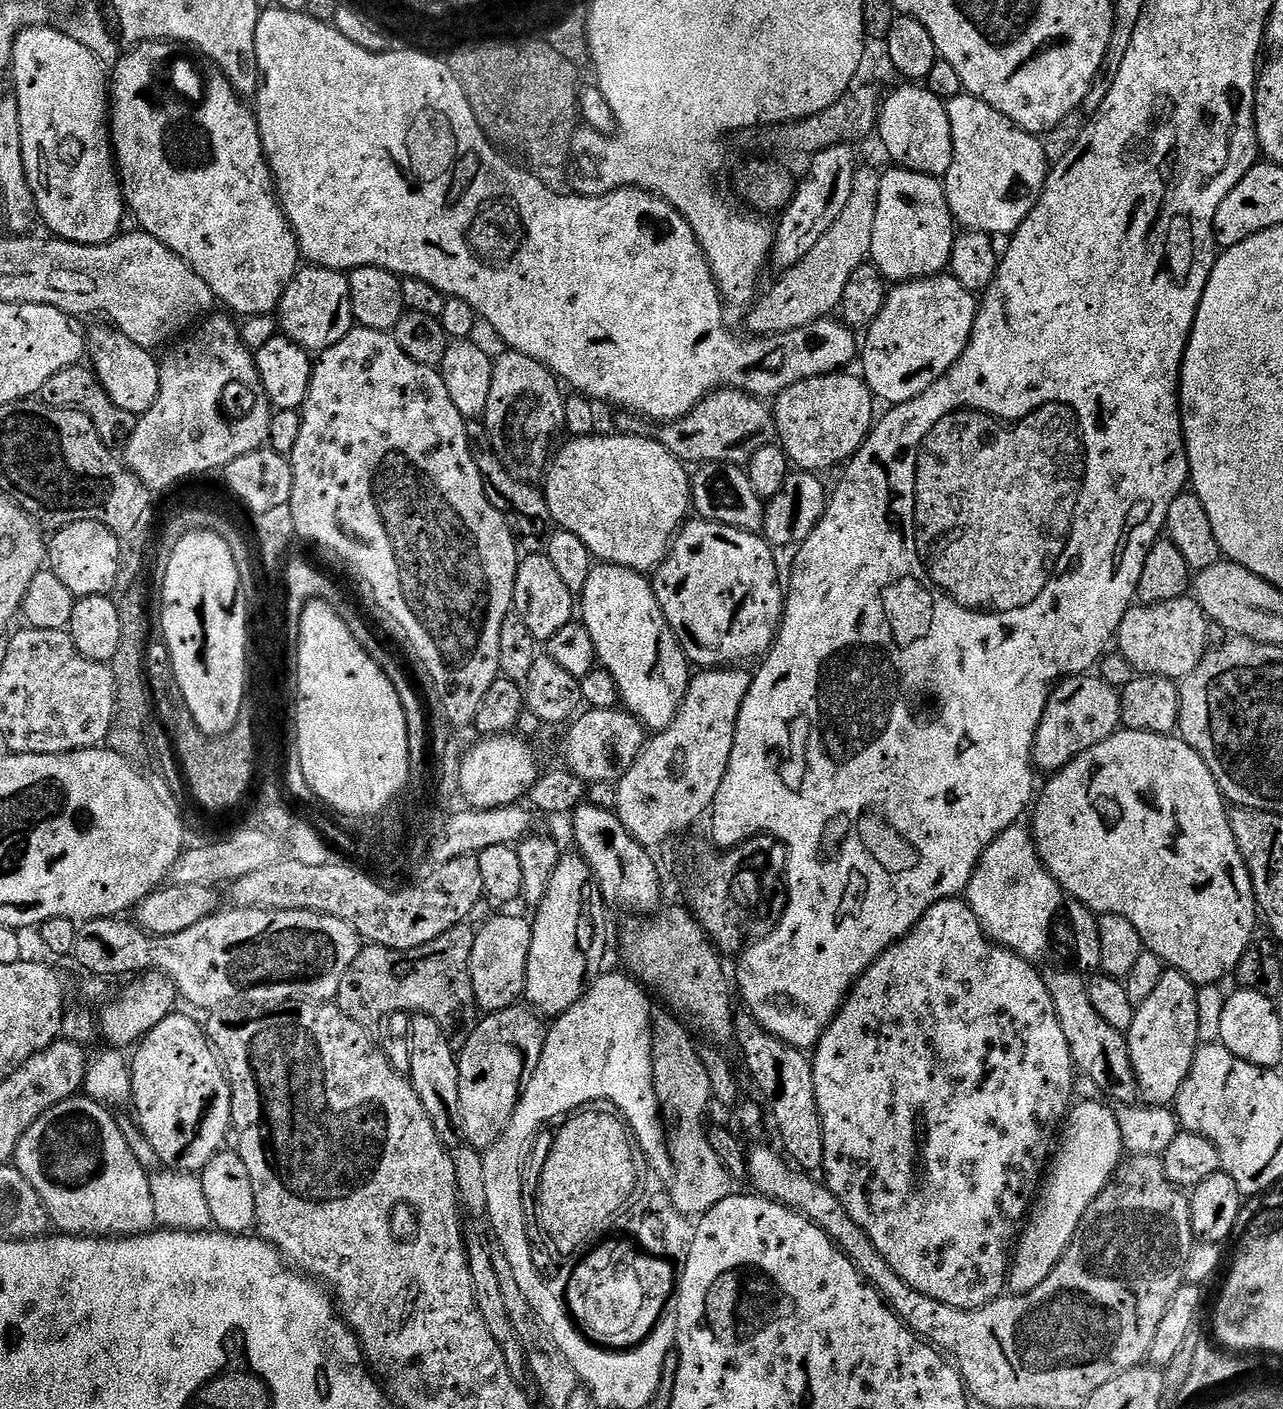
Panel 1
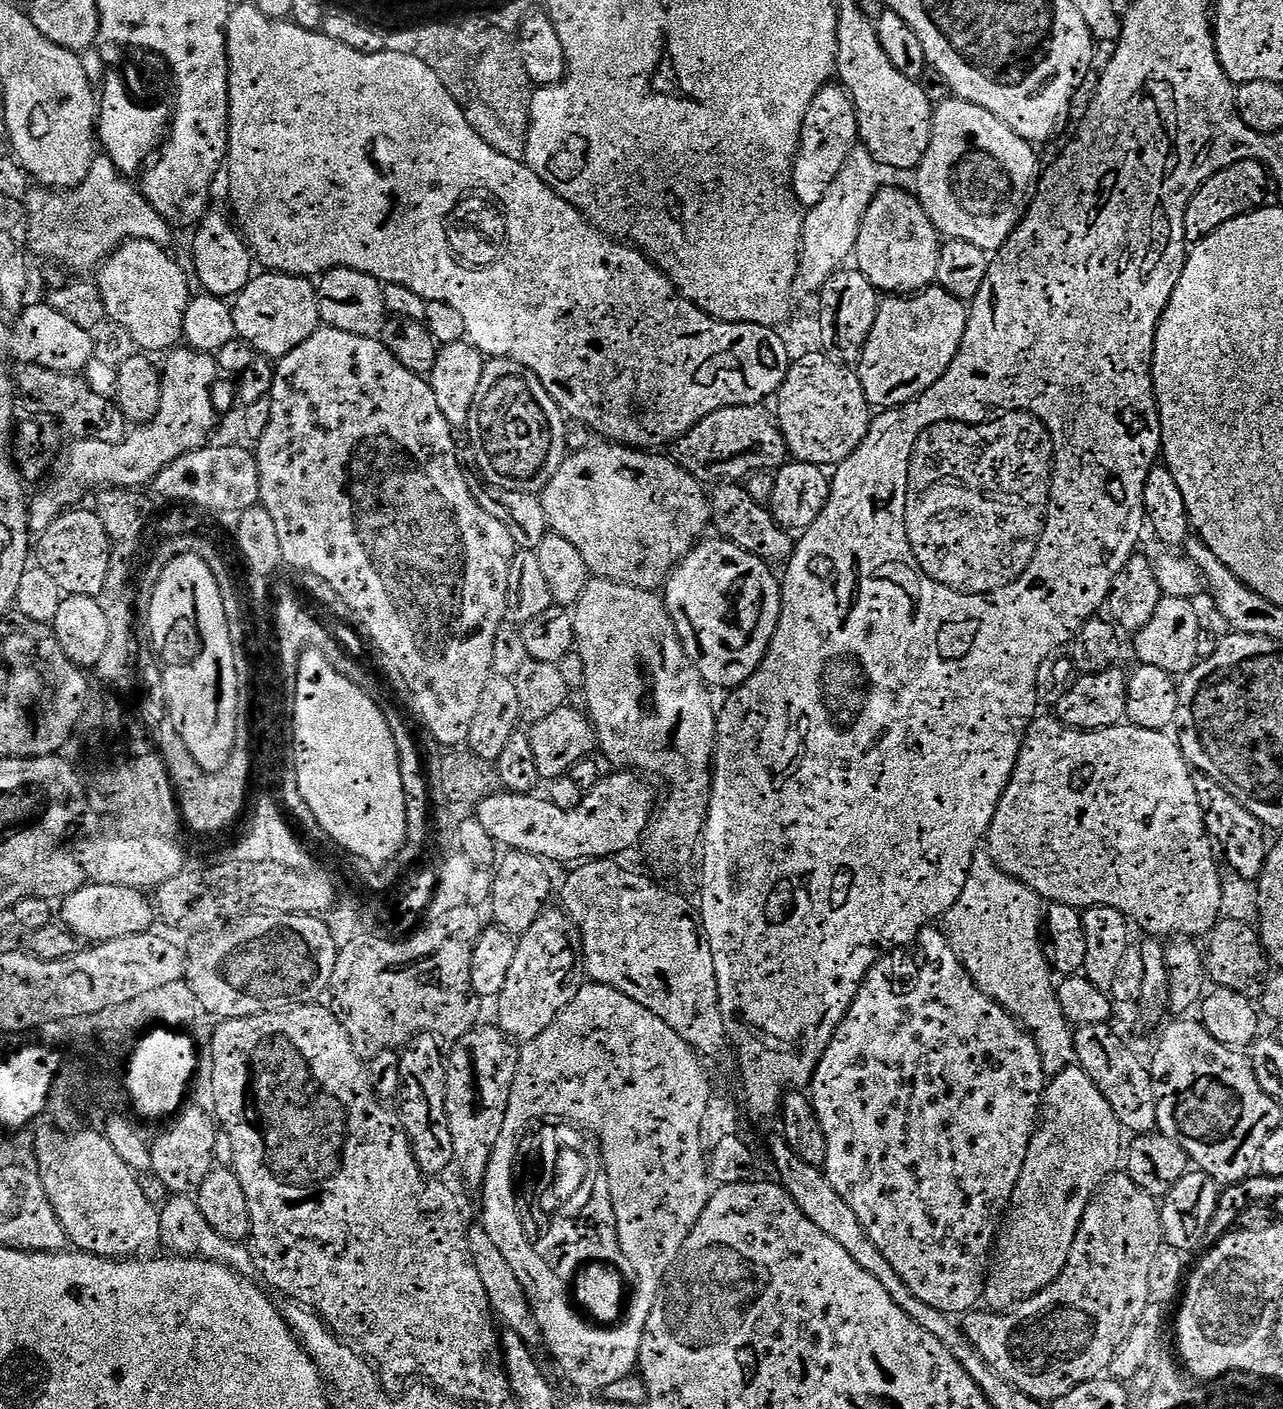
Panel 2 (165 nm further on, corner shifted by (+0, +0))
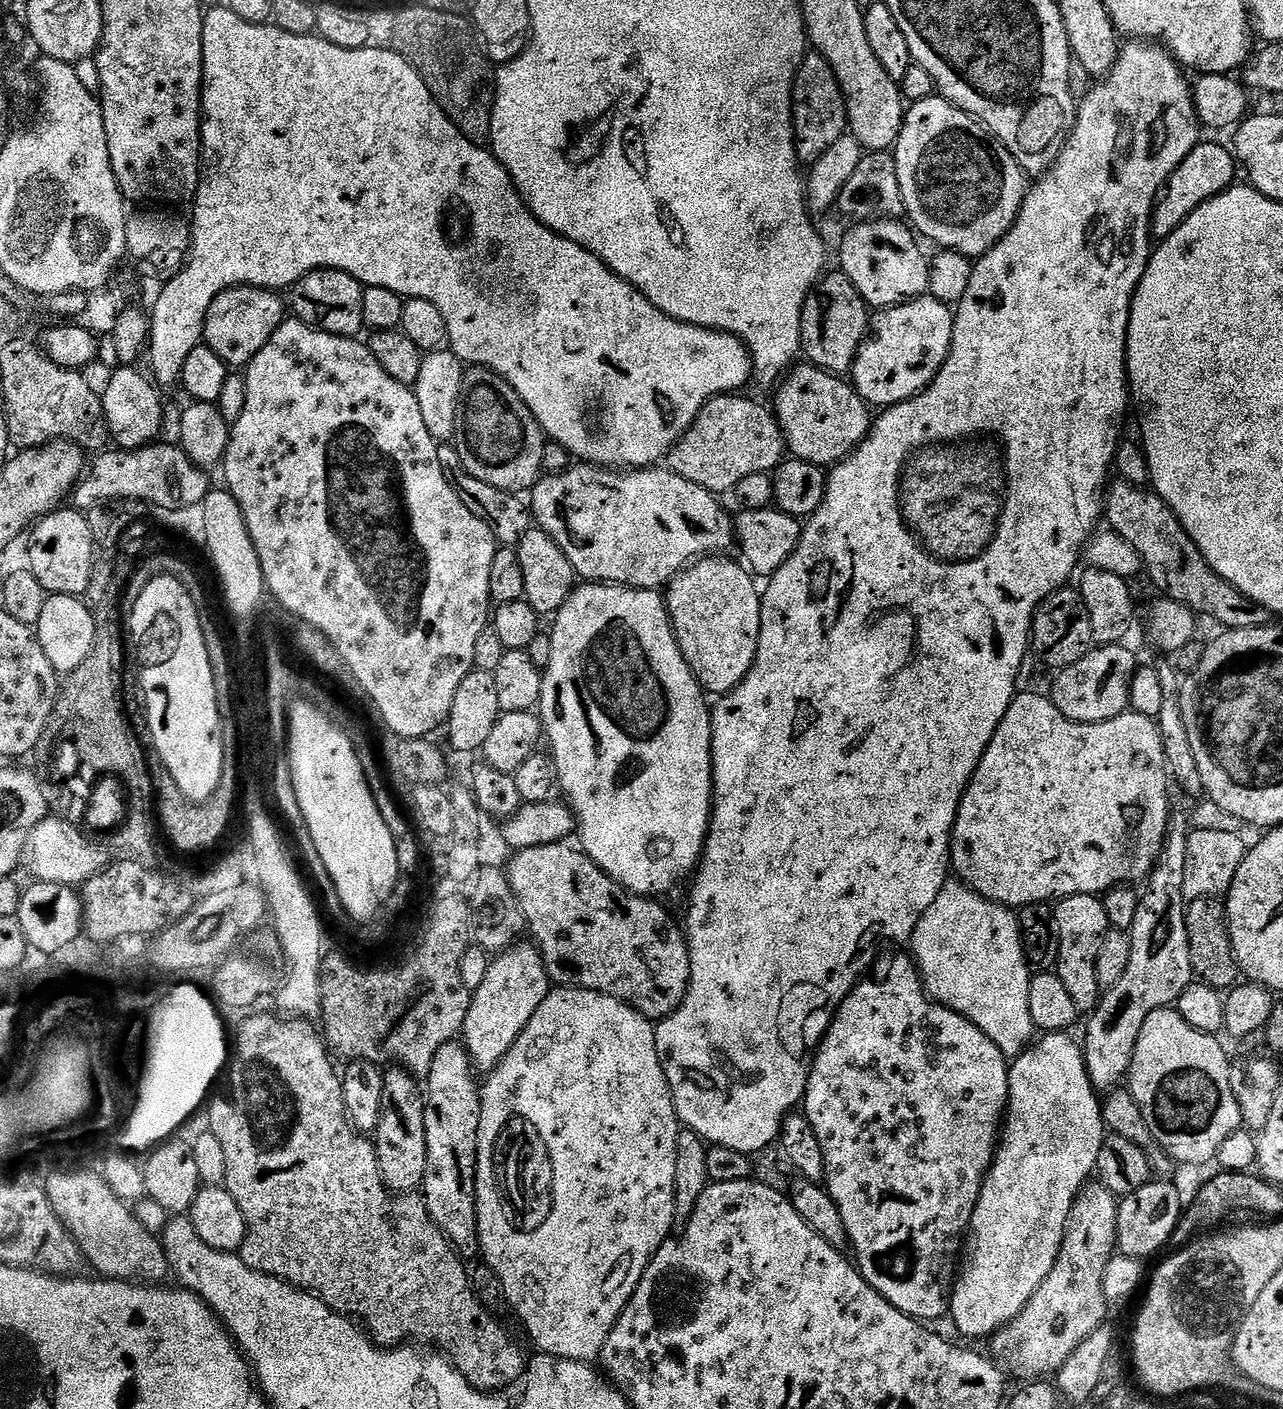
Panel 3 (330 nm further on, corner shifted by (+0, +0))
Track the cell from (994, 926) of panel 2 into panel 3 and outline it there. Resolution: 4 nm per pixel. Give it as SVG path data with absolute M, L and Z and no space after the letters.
M949 883L938 894L938 898L930 902L930 910L922 914L918 926L912 932L910 956L918 969L923 991L939 1007L949 1008L969 1020L1000 1047L1005 1057L1015 1058L1028 1047L1034 1033L1030 1010L1033 973L1028 972L1030 961L1024 947L1022 920L1013 909L994 904L979 892L972 891L967 883L959 883Z

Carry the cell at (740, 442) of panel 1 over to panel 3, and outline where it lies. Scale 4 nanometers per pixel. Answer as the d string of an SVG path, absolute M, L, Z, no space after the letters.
M717 394L704 405L692 427L685 432L679 444L670 453L671 471L682 478L693 480L707 492L717 494L731 493L744 478L752 474L771 473L786 460L786 441L780 429L779 419L760 404L740 396L744 394Z

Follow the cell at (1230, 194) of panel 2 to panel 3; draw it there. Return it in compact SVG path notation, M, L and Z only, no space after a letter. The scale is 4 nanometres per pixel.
M1197 144L1195 150L1180 163L1179 168L1166 181L1164 201L1156 208L1157 237L1169 236L1202 201L1232 187L1237 179L1236 168L1238 172L1238 161L1229 149L1227 152L1220 144Z

